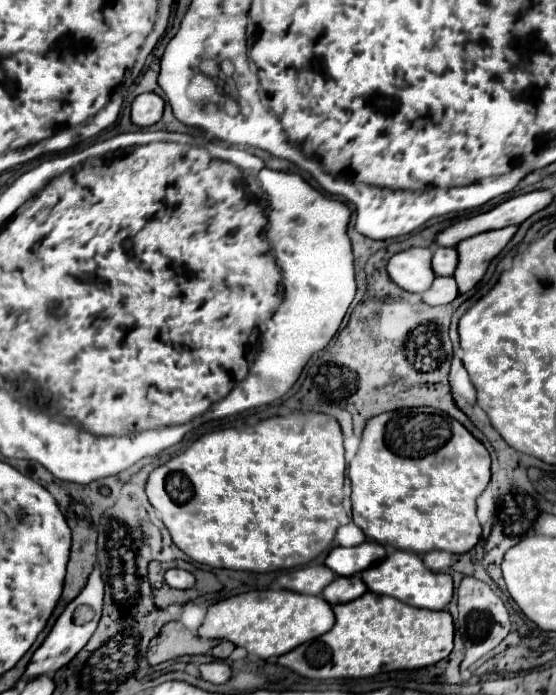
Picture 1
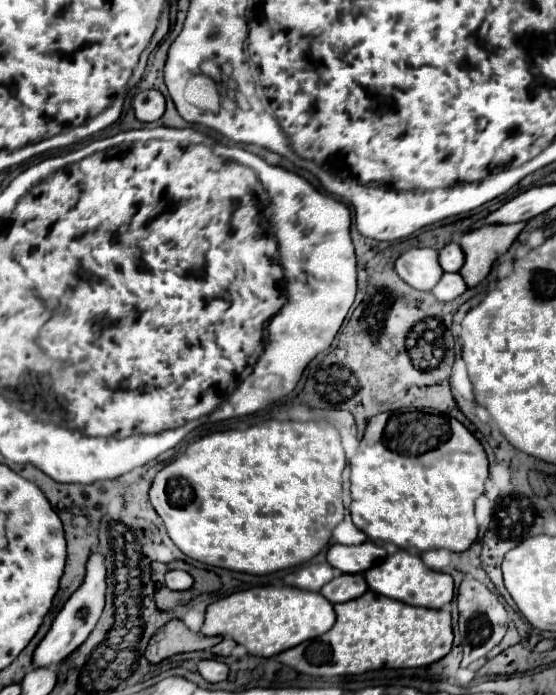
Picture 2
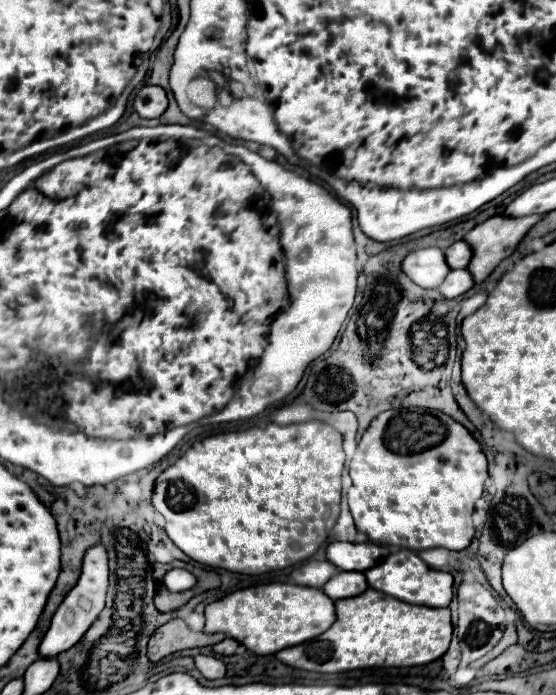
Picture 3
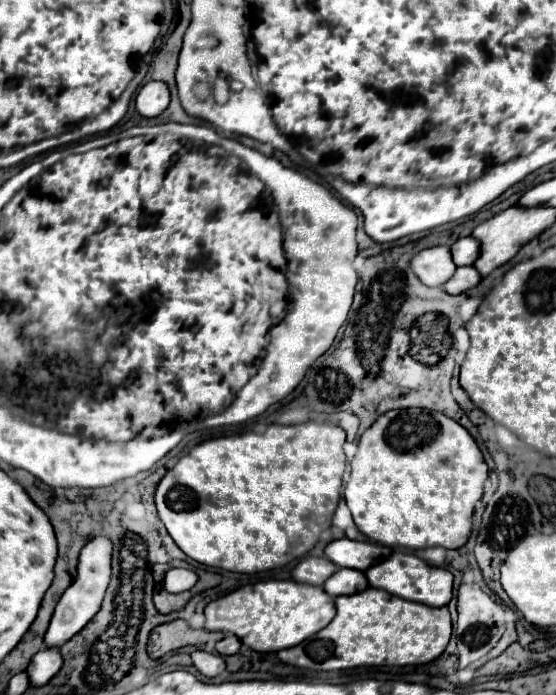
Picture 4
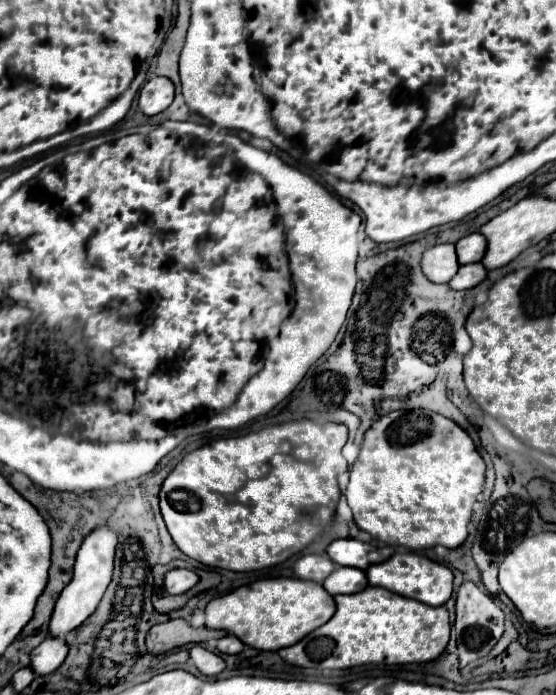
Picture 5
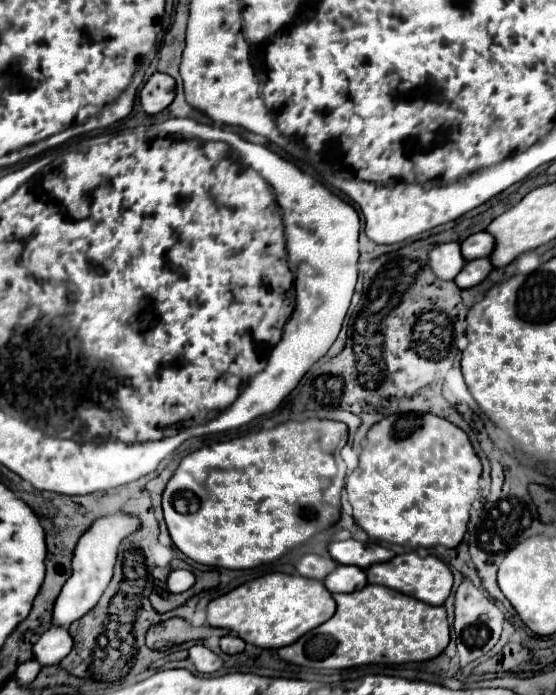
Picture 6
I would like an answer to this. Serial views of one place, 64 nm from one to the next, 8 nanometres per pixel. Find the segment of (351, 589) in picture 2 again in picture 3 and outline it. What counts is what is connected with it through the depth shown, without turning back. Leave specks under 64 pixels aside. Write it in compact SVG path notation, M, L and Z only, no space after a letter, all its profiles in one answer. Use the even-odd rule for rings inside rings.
M338 572L332 580L328 580L322 592L332 600L342 600L342 598L358 596L366 588L368 588L368 582L362 572Z

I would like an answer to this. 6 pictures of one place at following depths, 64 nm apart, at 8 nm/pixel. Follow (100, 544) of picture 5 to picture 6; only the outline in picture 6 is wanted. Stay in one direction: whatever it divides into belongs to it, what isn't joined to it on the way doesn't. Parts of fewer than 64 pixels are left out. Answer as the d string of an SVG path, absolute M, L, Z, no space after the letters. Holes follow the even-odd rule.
M116 512L112 516L104 516L96 520L80 538L76 550L74 550L74 560L72 560L72 576L64 584L60 596L56 598L54 604L54 614L52 614L52 624L54 626L64 626L68 628L72 622L80 620L84 614L88 614L100 600L102 592L112 580L112 568L116 562L116 550L120 542L132 534L138 528L138 520L130 514Z

